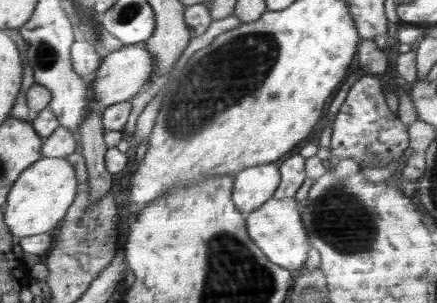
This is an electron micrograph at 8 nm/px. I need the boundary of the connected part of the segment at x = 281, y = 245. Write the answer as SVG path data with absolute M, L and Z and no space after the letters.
M272 198L256 211L248 214L249 236L256 245L265 253L265 256L273 264L289 271L298 270L307 260L309 243L307 229L304 227L299 204L295 198Z

